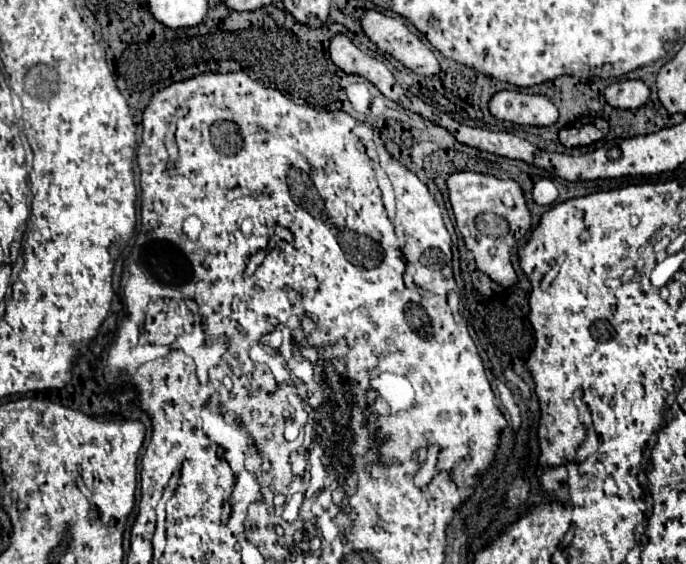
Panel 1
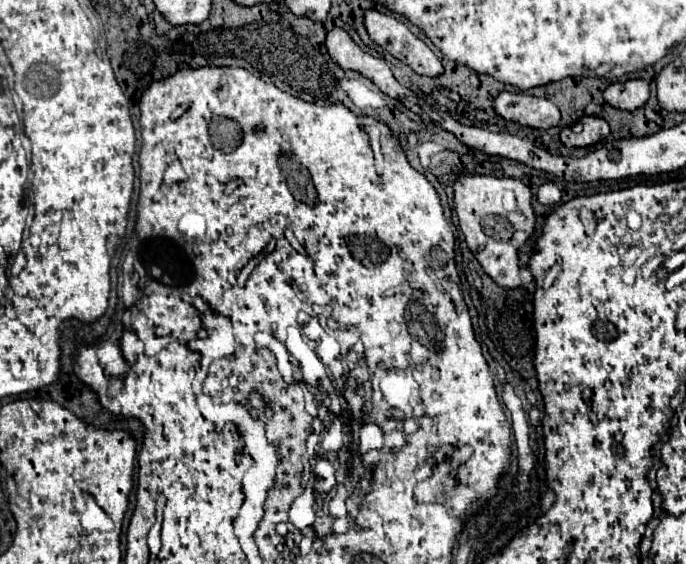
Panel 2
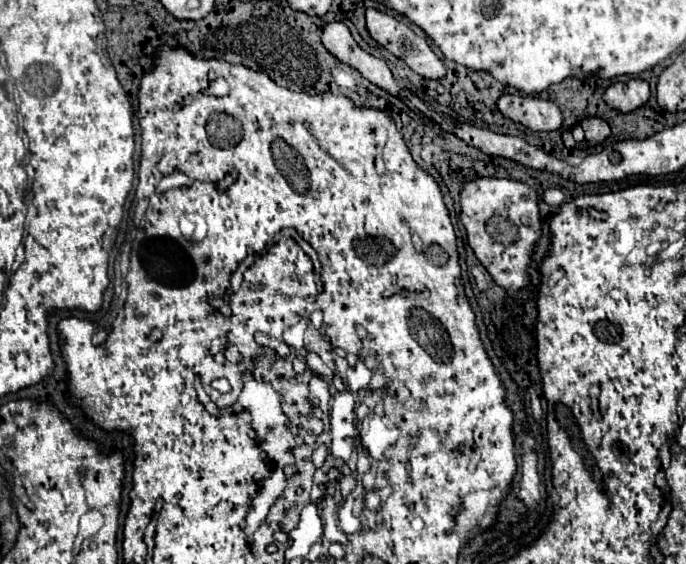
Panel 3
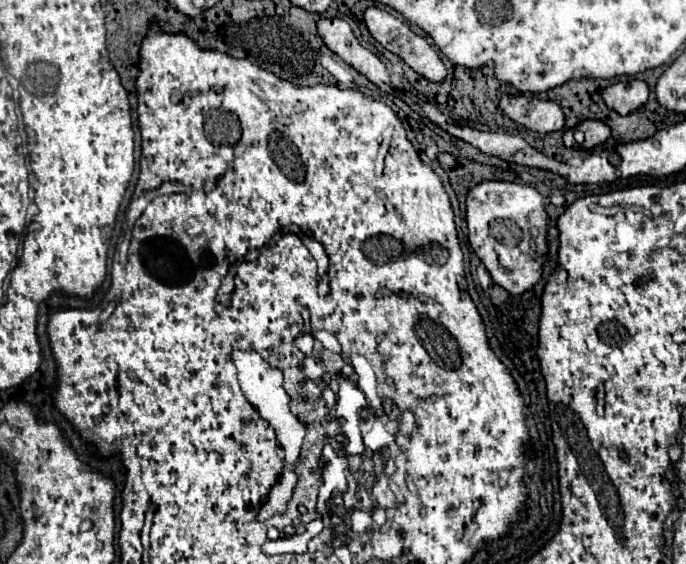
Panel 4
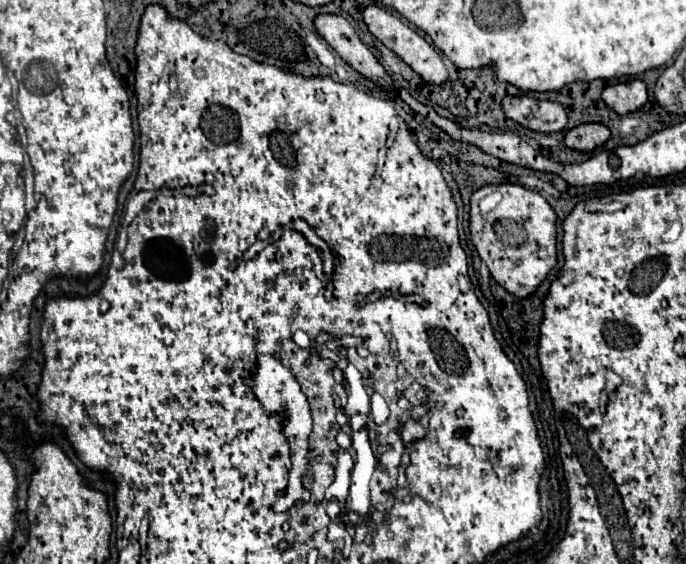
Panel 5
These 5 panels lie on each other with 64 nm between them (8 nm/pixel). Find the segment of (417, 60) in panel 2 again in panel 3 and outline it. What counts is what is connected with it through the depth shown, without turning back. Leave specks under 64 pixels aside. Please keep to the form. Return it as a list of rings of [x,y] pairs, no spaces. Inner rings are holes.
[[[368,8],[366,28],[382,48],[404,60],[420,76],[434,80],[446,76],[446,66],[442,64],[442,60],[432,52],[424,38],[410,30],[408,24],[398,22],[386,12]]]

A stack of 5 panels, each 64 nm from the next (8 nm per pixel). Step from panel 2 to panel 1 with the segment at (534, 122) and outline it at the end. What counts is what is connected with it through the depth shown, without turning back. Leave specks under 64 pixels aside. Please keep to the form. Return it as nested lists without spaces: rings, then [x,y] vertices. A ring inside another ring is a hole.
[[[514,90],[496,92],[488,104],[488,110],[498,120],[508,120],[522,126],[552,126],[558,120],[558,110],[546,96]]]

